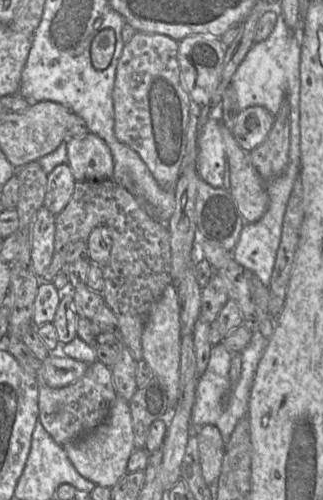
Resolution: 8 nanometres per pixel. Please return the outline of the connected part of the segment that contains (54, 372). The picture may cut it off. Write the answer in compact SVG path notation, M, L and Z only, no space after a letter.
M50 352L50 355L42 362L43 380L52 388L65 387L80 379L89 365L63 353Z

